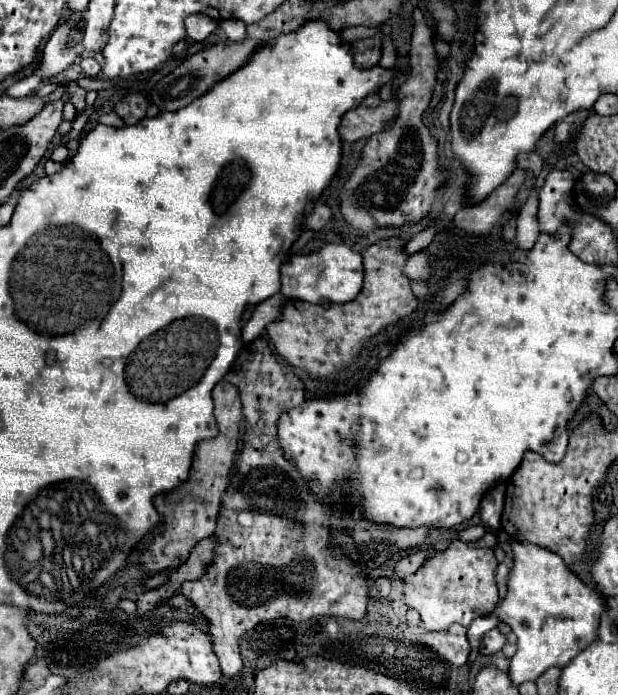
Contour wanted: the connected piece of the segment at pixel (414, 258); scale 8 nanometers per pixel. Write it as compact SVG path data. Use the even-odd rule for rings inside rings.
M420 250L420 252L412 254L406 262L404 272L414 282L414 294L418 298L426 296L426 292L428 292L426 284L428 284L428 278L430 278L430 256L428 256L428 252Z

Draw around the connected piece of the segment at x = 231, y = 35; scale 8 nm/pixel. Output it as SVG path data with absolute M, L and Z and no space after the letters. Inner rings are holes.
M224 20L218 26L224 30L228 40L232 42L242 42L246 38L246 24L242 24L240 20Z

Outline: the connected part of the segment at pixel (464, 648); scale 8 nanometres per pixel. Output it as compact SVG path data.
M458 623L443 631L424 632L420 640L454 666L464 666L468 660L470 644L466 638L466 628Z

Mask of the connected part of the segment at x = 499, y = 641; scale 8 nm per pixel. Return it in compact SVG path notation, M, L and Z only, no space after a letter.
M494 628L494 630L490 630L490 632L486 632L486 634L482 636L480 652L482 652L482 654L490 654L490 656L492 656L492 654L500 652L504 644L506 644L506 636L504 636L498 628Z

